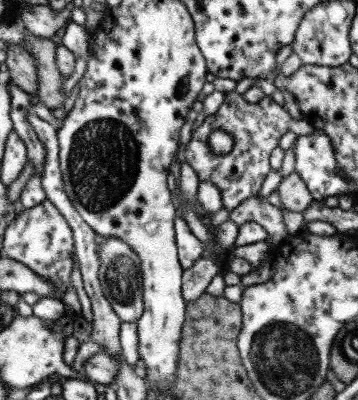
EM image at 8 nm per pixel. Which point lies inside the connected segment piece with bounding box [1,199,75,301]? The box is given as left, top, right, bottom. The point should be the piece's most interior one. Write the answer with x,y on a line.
41,238

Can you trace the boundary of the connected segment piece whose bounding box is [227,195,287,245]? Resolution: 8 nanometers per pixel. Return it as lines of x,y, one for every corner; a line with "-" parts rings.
253,196
240,206
231,210
227,220
233,220
238,226
245,222
260,223
266,229
268,237
272,236
273,244
279,243
287,234
286,225
282,219
282,211
272,205
266,197

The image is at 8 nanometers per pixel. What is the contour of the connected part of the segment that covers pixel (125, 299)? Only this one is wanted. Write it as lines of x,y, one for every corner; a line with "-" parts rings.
108,236
98,247
100,258
99,281
104,296
110,301
113,311
121,322
138,322
144,312
140,258
123,240

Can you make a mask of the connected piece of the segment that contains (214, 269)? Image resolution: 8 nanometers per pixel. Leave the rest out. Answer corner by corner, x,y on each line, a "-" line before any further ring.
207,255
198,259
194,266
187,268
182,275
182,294
186,302
196,300
205,293
212,278
221,274
214,258

